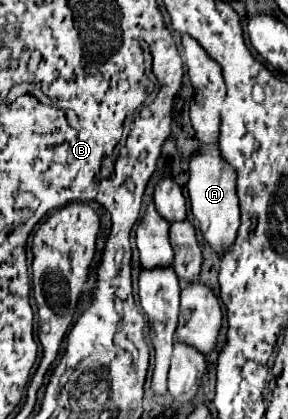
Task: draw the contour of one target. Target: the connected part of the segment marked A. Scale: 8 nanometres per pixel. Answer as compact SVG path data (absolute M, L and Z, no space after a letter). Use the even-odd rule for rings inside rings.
M199 146L191 158L191 178L189 178L189 200L191 212L199 222L199 230L205 242L223 254L233 246L239 228L239 202L235 194L235 172L219 156L219 146Z

